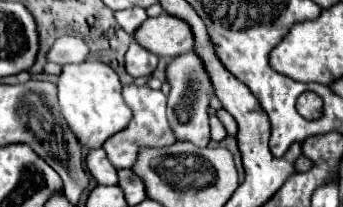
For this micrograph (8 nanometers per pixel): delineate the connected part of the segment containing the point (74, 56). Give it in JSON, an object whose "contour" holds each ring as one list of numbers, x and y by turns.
{"contour":[[62,36,54,42,52,50,48,52,50,62,70,64,70,62,86,62,90,58,90,48,78,36]]}

